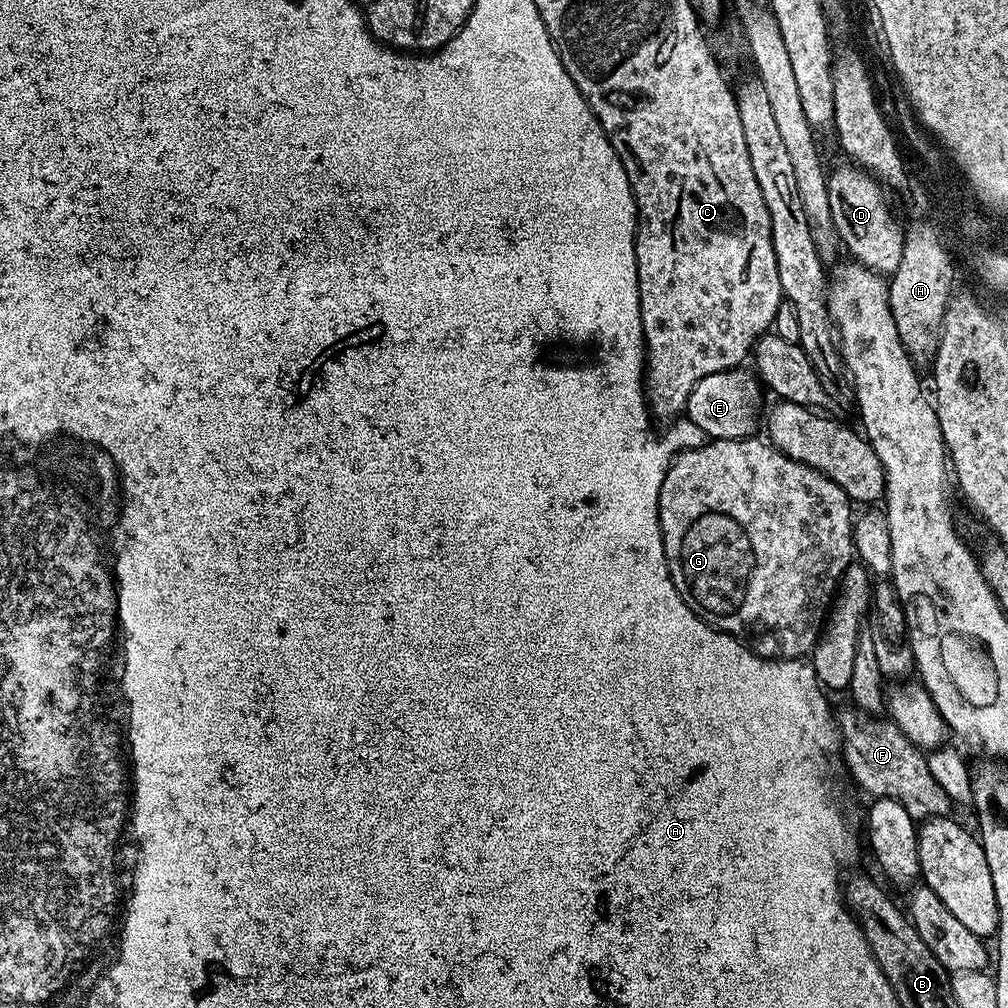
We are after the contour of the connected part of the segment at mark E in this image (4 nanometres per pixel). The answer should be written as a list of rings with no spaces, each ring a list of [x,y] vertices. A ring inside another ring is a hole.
[[[741,366],[718,374],[708,374],[694,386],[685,404],[684,414],[705,437],[712,440],[738,440],[747,439],[755,433],[762,386],[757,375],[751,369],[746,369]]]

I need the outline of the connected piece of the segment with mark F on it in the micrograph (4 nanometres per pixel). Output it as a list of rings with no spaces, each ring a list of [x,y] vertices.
[[[852,706],[838,716],[842,729],[842,760],[845,765],[848,763],[861,790],[869,792],[872,798],[902,802],[902,806],[906,806],[906,814],[917,822],[948,816],[954,803],[934,780],[928,756],[910,743],[898,725],[882,720]]]

